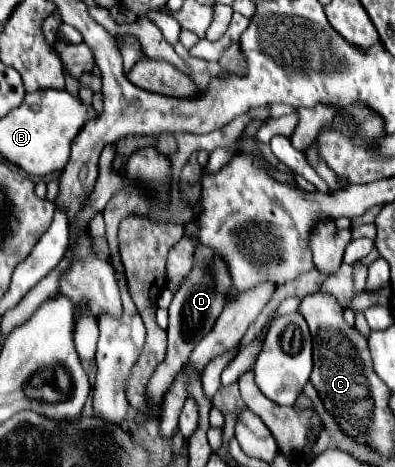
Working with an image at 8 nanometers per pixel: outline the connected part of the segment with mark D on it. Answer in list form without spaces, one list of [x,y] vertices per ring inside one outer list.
[[[198,241],[196,249],[194,249],[192,273],[188,273],[188,281],[184,281],[184,285],[174,293],[174,299],[172,299],[170,309],[168,309],[170,311],[168,353],[148,383],[148,393],[150,393],[152,401],[160,401],[160,397],[166,391],[166,387],[170,385],[170,381],[182,369],[184,361],[188,361],[196,343],[200,343],[200,337],[210,333],[212,325],[216,323],[216,317],[222,313],[222,309],[226,305],[228,293],[232,293],[232,281],[228,277],[228,265],[224,265],[222,257],[214,249],[208,249],[206,245],[202,245]]]

